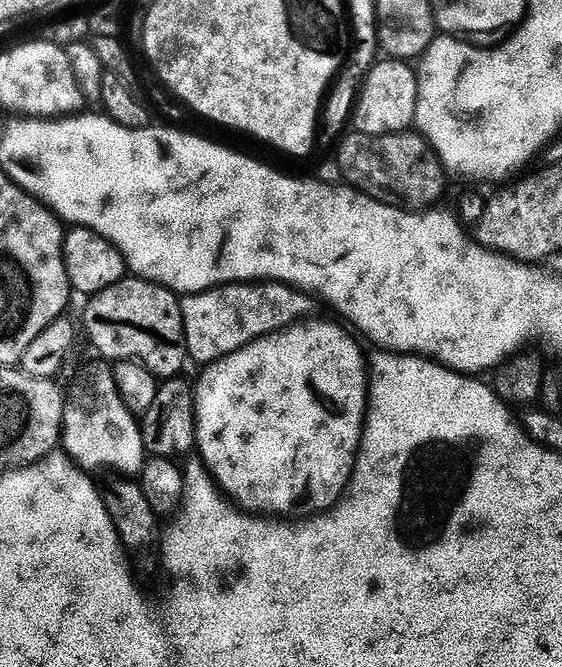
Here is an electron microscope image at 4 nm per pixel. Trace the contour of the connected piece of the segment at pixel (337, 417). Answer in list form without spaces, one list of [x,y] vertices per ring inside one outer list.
[[[309,319],[307,322],[291,324],[289,328],[284,328],[280,332],[272,332],[269,336],[264,336],[261,340],[254,341],[253,344],[247,344],[242,350],[238,350],[234,354],[223,356],[221,360],[216,360],[213,364],[207,365],[207,367],[201,371],[204,373],[201,374],[200,381],[197,379],[194,384],[194,391],[196,394],[196,448],[198,449],[199,459],[202,461],[204,467],[207,468],[208,475],[216,481],[221,493],[223,493],[225,497],[231,498],[237,509],[243,510],[249,514],[259,514],[264,518],[292,518],[295,517],[292,516],[295,512],[301,512],[301,517],[308,518],[313,514],[331,512],[332,509],[339,504],[340,499],[344,497],[345,492],[348,491],[348,483],[352,481],[352,471],[356,465],[356,455],[360,453],[360,440],[364,436],[364,421],[368,415],[368,374],[370,368],[366,363],[366,352],[364,356],[363,350],[356,345],[355,338],[357,339],[357,337],[353,335],[351,331],[348,331],[349,333],[343,332],[338,325],[331,324],[328,320],[311,320],[312,319]]]

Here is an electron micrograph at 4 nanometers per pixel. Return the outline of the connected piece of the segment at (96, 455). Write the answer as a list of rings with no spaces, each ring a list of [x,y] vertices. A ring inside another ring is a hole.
[[[93,356],[78,368],[76,381],[69,387],[64,406],[64,428],[61,432],[63,451],[81,468],[95,472],[98,468],[110,468],[119,475],[134,478],[144,471],[148,455],[141,434],[141,423],[125,406],[117,387],[113,365],[100,356]]]

